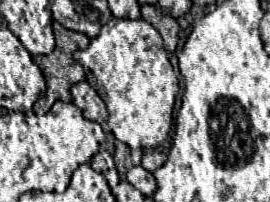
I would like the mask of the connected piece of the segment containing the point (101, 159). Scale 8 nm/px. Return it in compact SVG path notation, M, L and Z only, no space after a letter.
M100 150L90 161L90 166L97 172L104 173L109 169L115 168L113 156L105 151Z

